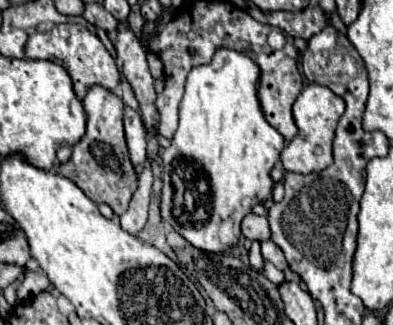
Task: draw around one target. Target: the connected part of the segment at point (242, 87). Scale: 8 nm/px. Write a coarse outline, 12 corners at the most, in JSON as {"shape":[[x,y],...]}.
{"shape":[[259,66],[189,72],[163,150],[161,216],[231,250],[285,148]]}

